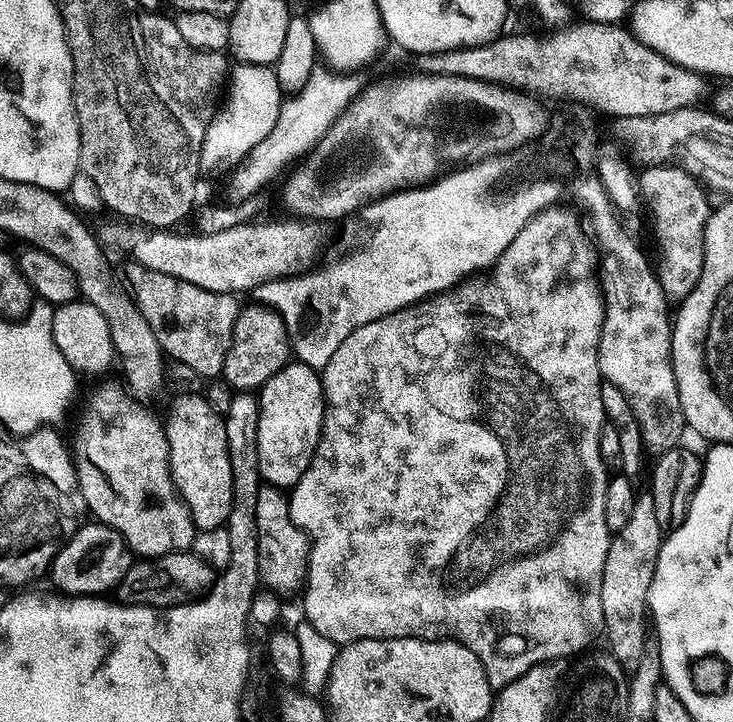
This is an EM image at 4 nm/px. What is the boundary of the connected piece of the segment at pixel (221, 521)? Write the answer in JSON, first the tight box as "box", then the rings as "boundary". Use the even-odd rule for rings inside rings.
{"box":[164,395,232,531],"boundary":[[[203,395],[178,396],[168,408],[164,432],[168,436],[168,465],[172,467],[172,483],[180,499],[192,514],[199,531],[223,528],[228,523],[232,505],[230,454],[226,446],[226,426],[221,413]]]}

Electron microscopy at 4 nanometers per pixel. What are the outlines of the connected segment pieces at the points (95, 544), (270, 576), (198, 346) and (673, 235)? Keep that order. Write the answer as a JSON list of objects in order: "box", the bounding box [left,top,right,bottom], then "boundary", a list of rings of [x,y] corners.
[{"box":[50,522,134,596],"boundary":[[[99,522],[81,523],[77,532],[64,543],[64,549],[52,560],[50,577],[61,593],[69,596],[95,596],[119,589],[134,563],[134,553],[127,542],[110,526]]]},{"box":[254,486,308,593],"boundary":[[[262,486],[258,490],[258,506],[254,510],[258,522],[258,570],[263,587],[273,592],[299,593],[308,578],[308,533],[294,523],[288,513],[288,496],[281,489]]]},{"box":[126,262,241,377],"boundary":[[[135,262],[129,264],[126,287],[142,318],[150,322],[150,330],[154,330],[154,338],[158,338],[165,357],[186,362],[190,370],[202,377],[219,377],[224,371],[241,301],[236,301],[239,299],[230,292],[202,290],[202,286],[194,286],[170,274],[158,274],[158,270],[150,270]]]},{"box":[638,166,710,302],"boundary":[[[675,166],[643,169],[638,176],[638,185],[639,195],[643,202],[648,203],[652,236],[656,239],[655,274],[669,301],[679,302],[686,299],[694,286],[698,286],[698,278],[704,269],[704,231],[710,215],[709,193],[700,181]]]}]

